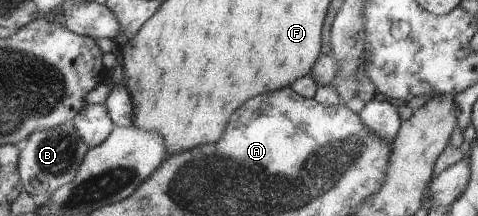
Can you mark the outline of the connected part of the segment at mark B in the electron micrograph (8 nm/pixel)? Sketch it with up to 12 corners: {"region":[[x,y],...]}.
{"region":[[73,120],[32,132],[17,165],[38,200],[74,180],[88,150]]}

